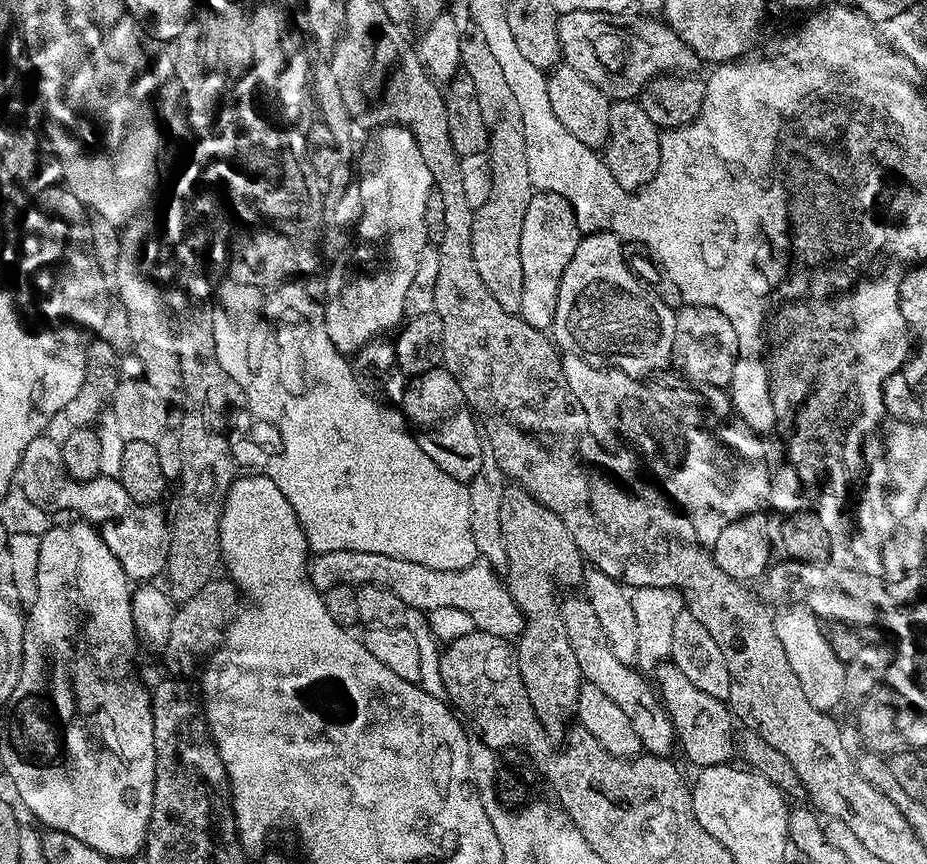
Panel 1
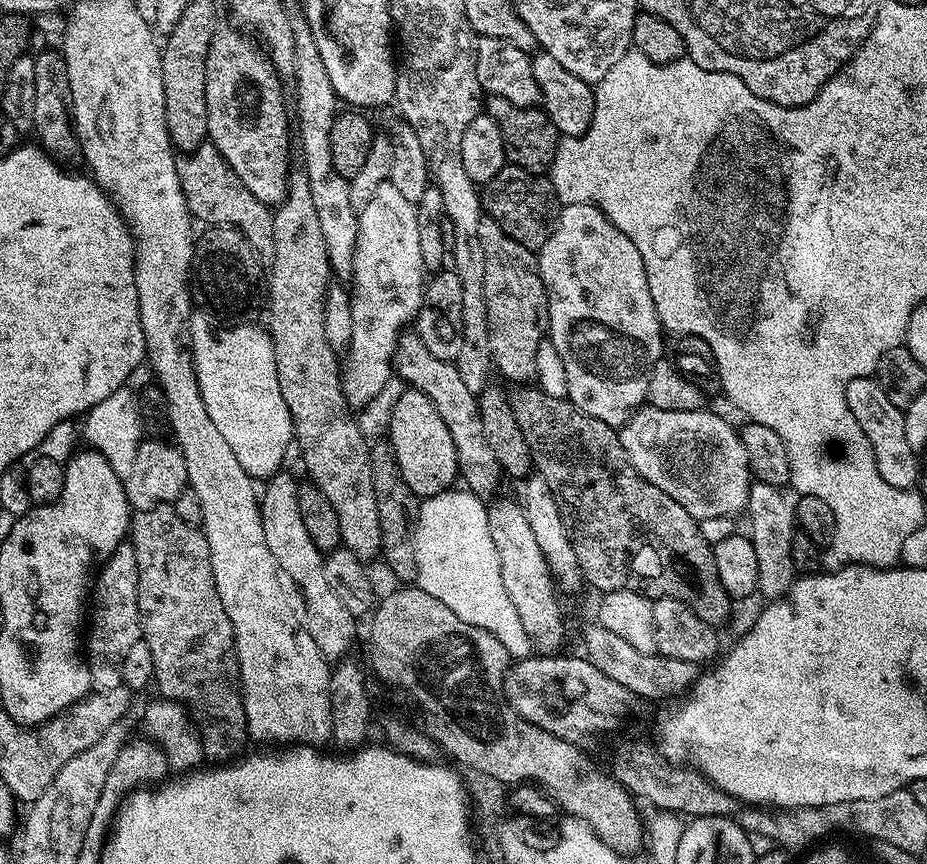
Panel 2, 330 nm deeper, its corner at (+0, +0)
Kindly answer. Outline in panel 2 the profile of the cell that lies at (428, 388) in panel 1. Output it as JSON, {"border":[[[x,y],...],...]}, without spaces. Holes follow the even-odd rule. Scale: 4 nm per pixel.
{"border":[[[411,386],[392,404],[392,413],[388,416],[388,436],[392,453],[396,455],[398,466],[402,470],[402,478],[406,478],[406,486],[414,490],[414,494],[427,498],[434,494],[442,494],[457,483],[460,467],[454,450],[454,438],[450,430],[446,430],[446,422],[442,422],[442,414],[416,388]]]}

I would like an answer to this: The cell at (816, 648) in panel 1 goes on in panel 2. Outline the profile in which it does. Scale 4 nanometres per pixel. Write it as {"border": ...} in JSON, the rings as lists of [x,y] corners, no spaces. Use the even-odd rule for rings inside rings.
{"border":[[[749,483],[748,529],[746,535],[754,546],[754,554],[758,554],[758,582],[756,587],[759,595],[767,598],[784,598],[798,573],[794,566],[794,558],[790,558],[792,534],[797,531],[796,514],[793,505],[783,496],[781,489],[775,484]]]}

